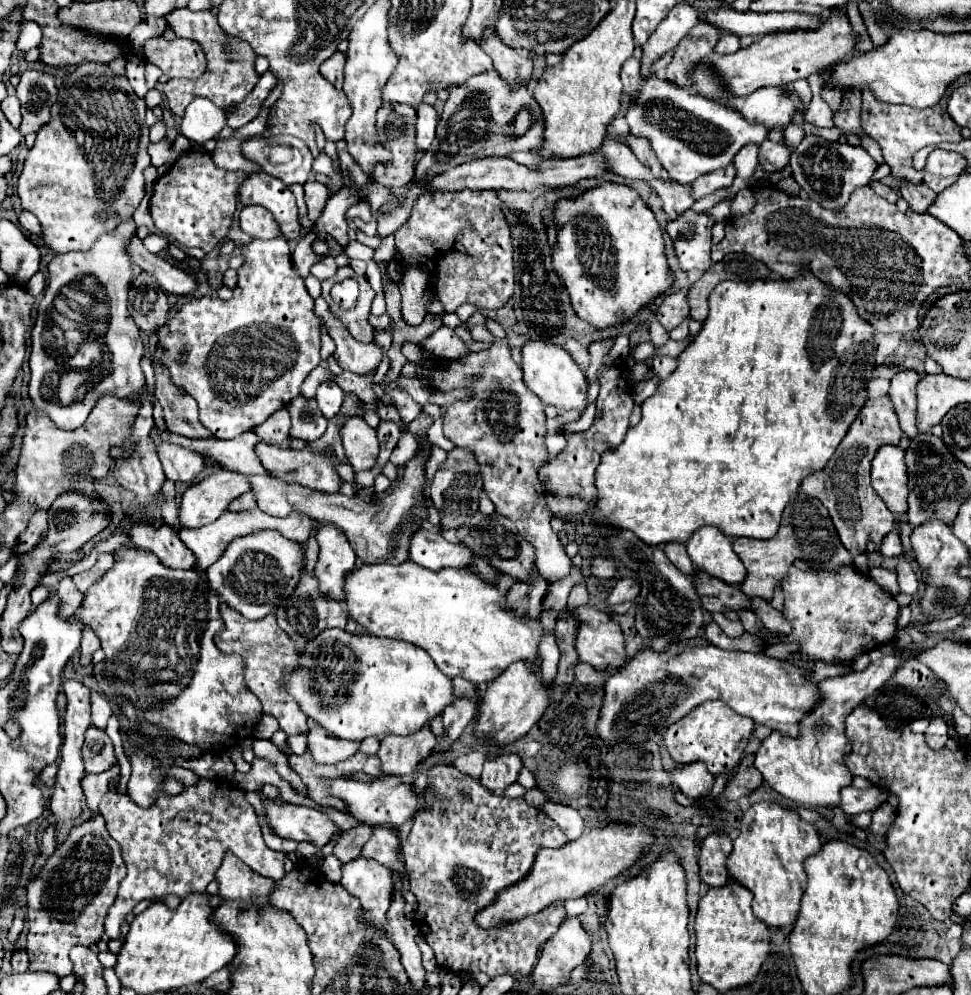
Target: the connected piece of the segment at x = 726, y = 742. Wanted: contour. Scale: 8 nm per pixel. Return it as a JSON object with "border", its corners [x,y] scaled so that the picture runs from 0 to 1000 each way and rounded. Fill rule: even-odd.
{"border":[[[730,705],[714,713],[708,721],[689,729],[683,735],[683,747],[693,765],[693,771],[703,771],[722,765],[728,769],[732,779],[743,779],[759,771],[763,757],[769,751],[769,745],[775,737],[775,731],[778,727],[771,721],[757,717],[749,707]]]}

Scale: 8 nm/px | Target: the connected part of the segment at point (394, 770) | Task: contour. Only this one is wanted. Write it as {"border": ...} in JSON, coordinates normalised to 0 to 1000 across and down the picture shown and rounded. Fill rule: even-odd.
{"border":[[[440,729],[429,737],[423,737],[413,743],[396,741],[388,757],[392,763],[392,779],[425,781],[429,767],[442,761],[448,747],[450,747],[450,741],[444,739]]]}

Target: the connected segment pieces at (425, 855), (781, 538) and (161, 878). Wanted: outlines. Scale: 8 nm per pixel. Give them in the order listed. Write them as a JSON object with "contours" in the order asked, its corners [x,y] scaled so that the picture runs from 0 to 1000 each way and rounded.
{"contours":[[[[448,769],[440,777],[442,791],[438,793],[436,801],[440,813],[432,815],[425,823],[425,831],[421,841],[413,847],[413,855],[417,859],[417,871],[421,877],[423,897],[429,899],[429,916],[427,928],[444,950],[448,964],[454,974],[467,978],[502,978],[506,984],[512,980],[528,980],[532,984],[543,982],[551,972],[553,960],[561,946],[574,938],[580,924],[584,924],[584,916],[580,912],[559,914],[547,922],[539,922],[528,928],[520,928],[516,932],[497,934],[489,930],[487,922],[502,910],[508,910],[514,895],[520,891],[530,889],[547,875],[551,867],[551,859],[559,851],[580,851],[584,847],[582,837],[565,823],[557,813],[547,811],[541,803],[526,803],[526,801],[512,801],[504,793],[499,793],[493,785],[483,783],[477,787],[475,779],[464,769]]],[[[825,493],[808,510],[804,530],[796,542],[782,544],[782,542],[761,540],[757,542],[755,552],[769,572],[769,582],[763,588],[763,594],[769,600],[784,600],[790,606],[796,602],[798,592],[804,588],[806,580],[811,580],[811,572],[821,562],[835,566],[835,570],[841,570],[841,572],[864,572],[868,568],[878,568],[878,558],[864,544],[862,534],[848,506],[835,499],[829,499],[829,495]]],[[[139,753],[139,757],[133,759],[133,765],[135,783],[131,799],[141,809],[131,799],[114,795],[108,797],[102,807],[102,819],[110,825],[114,841],[125,849],[131,869],[131,881],[123,889],[118,910],[110,916],[110,924],[129,924],[143,906],[165,905],[174,898],[187,904],[197,895],[211,895],[234,855],[244,859],[263,877],[281,885],[291,883],[294,857],[273,849],[265,819],[242,787],[232,783],[205,783],[203,789],[191,791],[186,799],[174,801],[170,795],[164,795],[170,779],[160,771],[158,761],[149,761],[147,753]]]]}

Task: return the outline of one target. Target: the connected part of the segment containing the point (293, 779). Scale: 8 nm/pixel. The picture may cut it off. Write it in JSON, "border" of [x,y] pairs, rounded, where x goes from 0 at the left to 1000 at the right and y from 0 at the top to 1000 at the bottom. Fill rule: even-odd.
{"border":[[[262,743],[260,752],[265,761],[281,767],[287,779],[298,786],[306,797],[316,799],[308,779],[298,771],[297,762],[278,744]]]}

